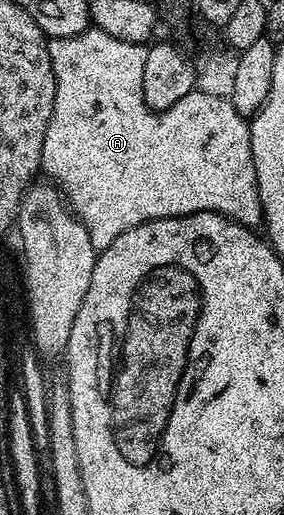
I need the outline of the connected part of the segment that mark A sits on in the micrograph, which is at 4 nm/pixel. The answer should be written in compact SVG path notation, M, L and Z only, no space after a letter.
M92 26L71 38L53 38L49 40L49 53L55 70L55 110L51 114L51 122L47 126L47 134L43 138L43 154L41 155L41 168L46 172L48 179L60 188L61 195L65 197L72 213L91 234L91 246L100 254L119 238L119 234L127 234L135 226L148 220L162 220L172 216L190 216L196 212L218 212L220 216L227 216L237 224L257 226L262 223L261 199L257 193L257 179L255 178L255 162L251 154L251 134L249 133L249 120L235 110L230 97L215 97L195 90L175 106L162 112L152 112L143 98L143 66L147 62L147 47L135 42L119 42L119 38L111 38L111 34L103 34Z

